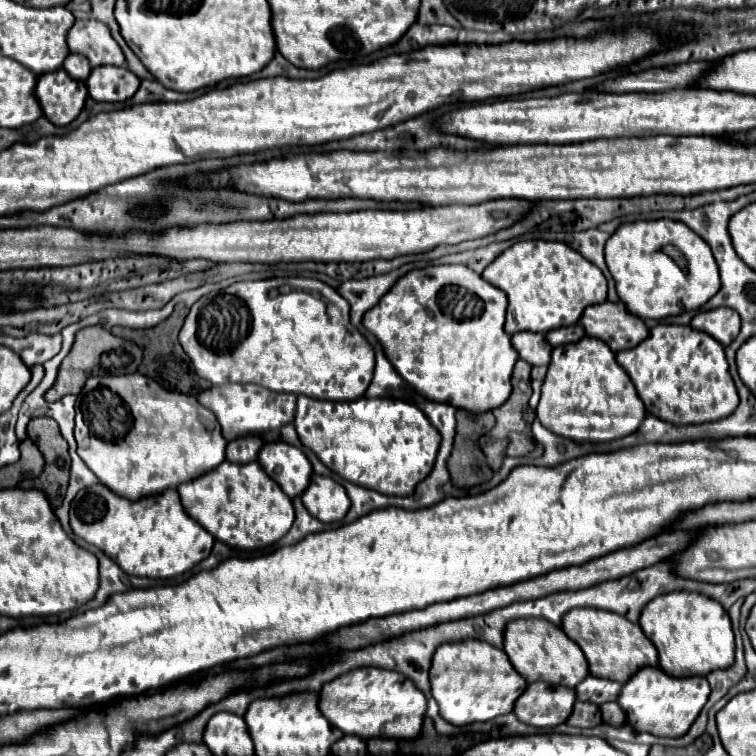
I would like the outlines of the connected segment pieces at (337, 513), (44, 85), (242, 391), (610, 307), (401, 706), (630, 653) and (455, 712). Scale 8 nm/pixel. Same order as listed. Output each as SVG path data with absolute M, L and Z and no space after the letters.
M313 474L309 488L301 496L307 512L321 522L341 522L349 510L349 498L341 484L331 478Z
M55 70L39 76L37 98L47 120L55 126L67 126L79 116L87 100L87 84L73 80L63 70Z
M257 384L211 386L199 392L197 400L199 404L215 412L227 442L239 436L263 434L267 430L277 430L277 428L283 428L285 424L291 424L295 418L295 404L297 404L297 396L291 396L287 392L271 392L267 388L259 388Z
M603 302L585 308L581 324L587 336L603 340L613 352L631 350L649 336L645 322L639 316L627 312L621 302Z
M355 668L327 682L319 692L321 714L343 734L355 734L363 740L385 736L395 740L411 740L421 734L423 714L427 710L425 696L399 672L385 668Z
M575 608L563 616L563 630L583 650L593 676L603 676L607 680L625 684L639 668L659 662L657 648L651 644L651 640L647 640L639 624L629 622L615 612L599 608Z
M477 638L445 642L433 654L431 692L439 704L441 718L449 724L463 726L509 714L525 688L527 682L519 676L519 672L515 672L513 664L507 660L507 654L489 642Z

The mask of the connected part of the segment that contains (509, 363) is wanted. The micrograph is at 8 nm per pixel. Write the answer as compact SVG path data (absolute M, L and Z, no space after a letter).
M427 266L401 276L391 292L387 292L375 308L365 312L363 326L381 342L393 368L423 398L449 402L455 408L483 414L501 406L509 398L511 372L519 358L511 346L509 334L503 330L505 310L507 296L503 290L491 286L473 270L465 266Z

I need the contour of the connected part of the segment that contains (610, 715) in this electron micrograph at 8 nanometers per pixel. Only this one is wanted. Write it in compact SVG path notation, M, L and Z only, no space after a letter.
M611 702L611 704L601 704L601 714L603 714L603 720L617 726L617 724L623 724L625 722L625 712L619 708L617 702Z

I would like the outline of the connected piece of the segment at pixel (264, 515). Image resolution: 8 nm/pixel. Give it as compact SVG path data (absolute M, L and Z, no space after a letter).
M223 462L219 468L185 482L177 488L185 512L215 536L215 540L225 542L235 550L263 550L279 542L291 528L295 520L293 504L289 496L271 480L259 462L251 464L231 464Z

